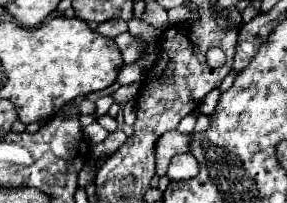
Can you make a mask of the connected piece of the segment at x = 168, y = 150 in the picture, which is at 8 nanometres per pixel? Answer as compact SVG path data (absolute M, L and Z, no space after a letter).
M169 130L157 140L155 171L159 178L167 174L167 166L173 156L189 152L189 144L191 144L191 134L181 134L179 130Z

